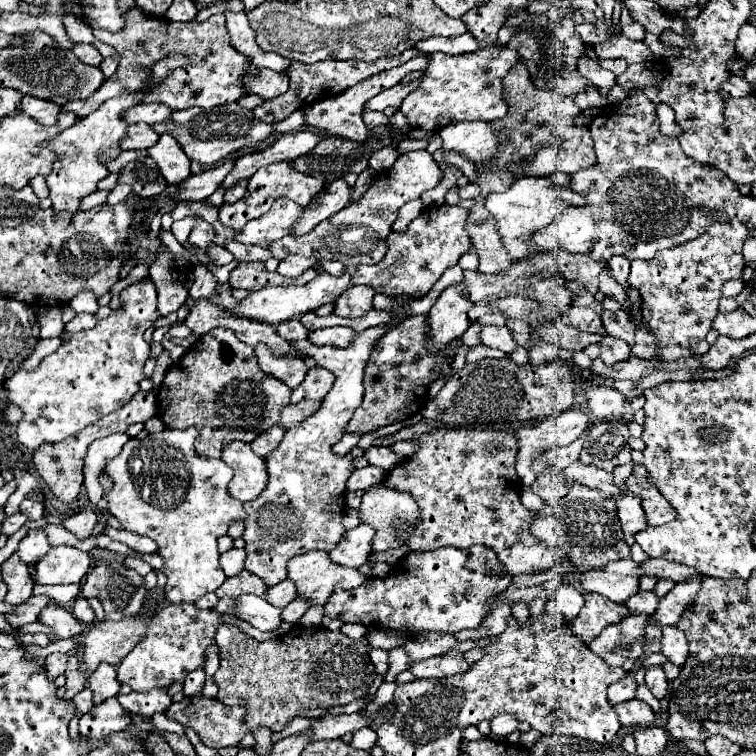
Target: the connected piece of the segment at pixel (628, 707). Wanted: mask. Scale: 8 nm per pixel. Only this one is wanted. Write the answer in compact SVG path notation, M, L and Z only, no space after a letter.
M631 699L631 701L623 701L621 705L613 705L613 711L619 715L619 721L621 725L625 727L633 727L633 725L649 725L655 721L655 715L653 715L653 709L639 701L639 699Z

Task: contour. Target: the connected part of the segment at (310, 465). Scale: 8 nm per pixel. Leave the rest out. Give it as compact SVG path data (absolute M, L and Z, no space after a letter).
M371 327L363 333L357 333L357 339L345 347L317 347L305 341L289 341L293 349L301 349L315 359L315 363L327 367L335 373L335 383L321 407L301 425L293 425L287 429L279 447L265 459L269 481L263 493L255 499L245 503L245 569L261 577L269 587L277 585L285 579L287 561L295 555L323 549L331 551L341 541L345 527L343 527L343 511L345 511L345 483L351 475L353 461L349 455L335 455L331 447L343 437L347 421L351 419L357 405L363 399L363 369L369 361L369 355L385 333L385 327Z

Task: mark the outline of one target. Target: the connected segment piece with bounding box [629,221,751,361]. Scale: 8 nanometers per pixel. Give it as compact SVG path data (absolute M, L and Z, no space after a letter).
M729 221L709 225L709 229L701 237L685 245L661 251L651 261L631 261L629 283L641 287L643 319L659 337L661 361L689 357L689 341L693 337L703 339L713 327L713 317L717 315L721 299L721 285L729 279L741 277L741 271L745 267L741 249L747 239L751 239L749 229L745 229L745 225L741 225L739 221Z

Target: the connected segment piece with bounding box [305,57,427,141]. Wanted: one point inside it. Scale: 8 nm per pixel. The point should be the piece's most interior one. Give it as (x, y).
(341, 115)

